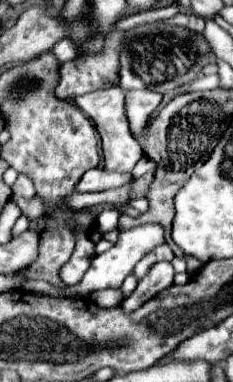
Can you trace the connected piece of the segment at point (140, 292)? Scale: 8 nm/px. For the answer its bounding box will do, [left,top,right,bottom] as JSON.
[122,261,174,311]

